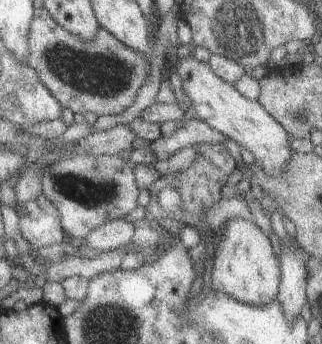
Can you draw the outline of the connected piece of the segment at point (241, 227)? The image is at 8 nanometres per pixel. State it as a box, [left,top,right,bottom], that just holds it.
[209,219,279,305]

